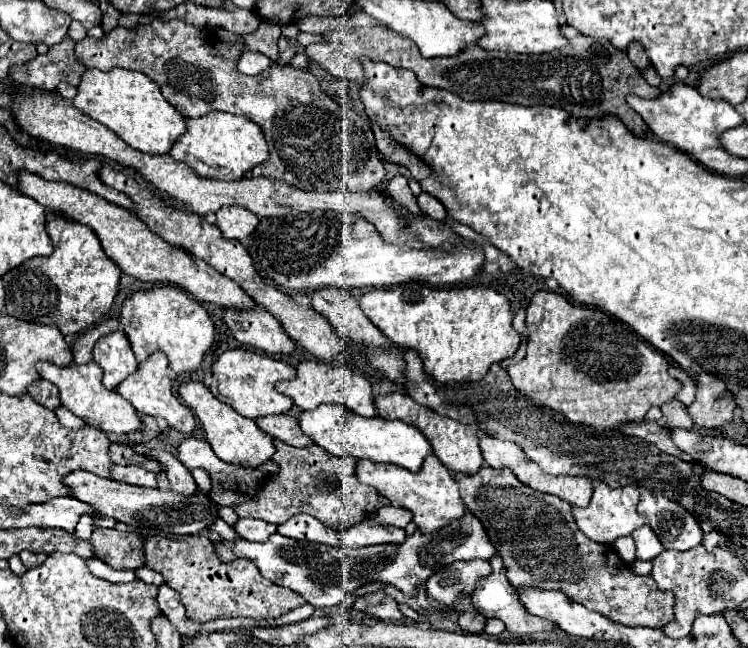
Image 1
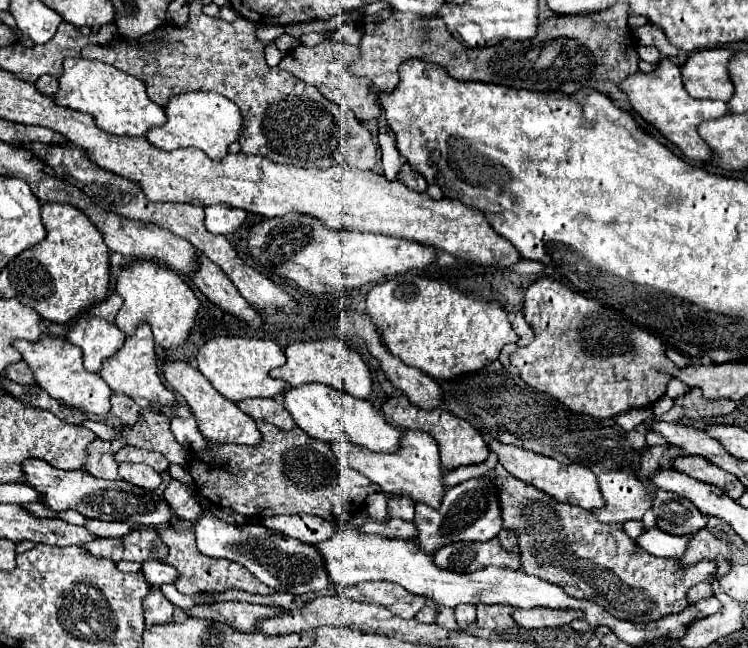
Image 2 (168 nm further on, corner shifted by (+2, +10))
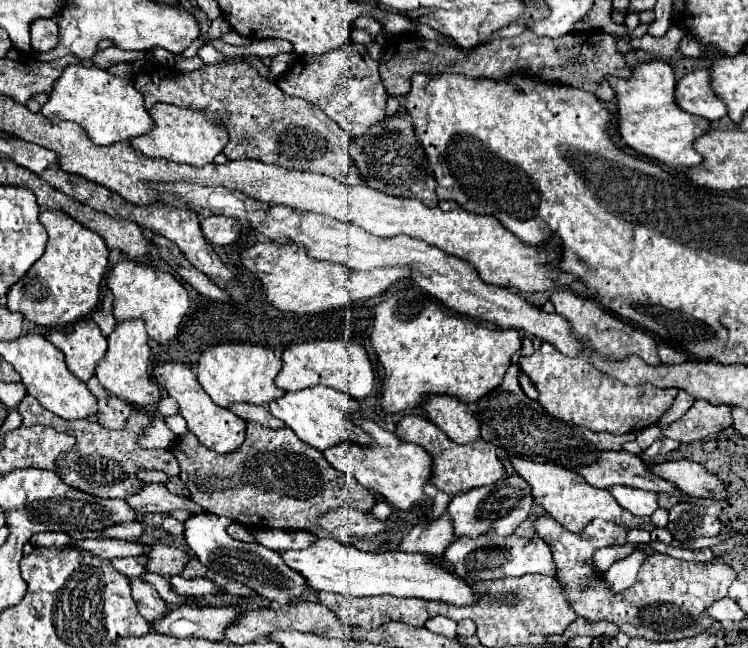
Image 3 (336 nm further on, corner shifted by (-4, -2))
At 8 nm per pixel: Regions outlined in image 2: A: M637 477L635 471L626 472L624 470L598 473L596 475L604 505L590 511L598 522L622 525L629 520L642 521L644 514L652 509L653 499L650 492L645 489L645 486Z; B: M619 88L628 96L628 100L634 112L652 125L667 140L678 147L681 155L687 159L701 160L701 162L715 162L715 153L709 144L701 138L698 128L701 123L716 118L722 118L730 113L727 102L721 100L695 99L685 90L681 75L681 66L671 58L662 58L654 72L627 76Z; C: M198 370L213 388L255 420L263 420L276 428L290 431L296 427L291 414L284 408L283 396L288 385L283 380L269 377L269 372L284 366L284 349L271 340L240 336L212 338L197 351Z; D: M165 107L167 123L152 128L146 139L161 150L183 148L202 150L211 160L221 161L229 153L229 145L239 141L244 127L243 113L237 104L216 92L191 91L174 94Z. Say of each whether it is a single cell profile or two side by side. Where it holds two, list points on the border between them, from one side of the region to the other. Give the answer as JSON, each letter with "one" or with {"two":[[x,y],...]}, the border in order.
{"A":"one","B":"one","C":{"two":[[278,398],[275,396],[250,397],[242,399],[237,403]]},"D":"one"}

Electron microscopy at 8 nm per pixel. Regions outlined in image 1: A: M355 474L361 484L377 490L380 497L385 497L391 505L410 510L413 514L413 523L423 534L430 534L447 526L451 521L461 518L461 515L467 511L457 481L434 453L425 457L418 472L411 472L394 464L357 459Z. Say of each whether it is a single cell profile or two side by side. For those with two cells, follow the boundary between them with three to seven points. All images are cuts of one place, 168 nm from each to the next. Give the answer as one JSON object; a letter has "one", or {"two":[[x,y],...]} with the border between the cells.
{"A":"one"}

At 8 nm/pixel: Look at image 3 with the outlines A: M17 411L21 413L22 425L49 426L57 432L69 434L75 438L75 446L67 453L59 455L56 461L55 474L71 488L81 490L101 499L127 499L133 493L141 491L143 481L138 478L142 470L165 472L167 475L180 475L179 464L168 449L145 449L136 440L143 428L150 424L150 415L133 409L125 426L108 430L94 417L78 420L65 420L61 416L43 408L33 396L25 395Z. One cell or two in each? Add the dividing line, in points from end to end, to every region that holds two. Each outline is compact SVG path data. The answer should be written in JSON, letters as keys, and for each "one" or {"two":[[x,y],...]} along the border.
{"A":"one"}

